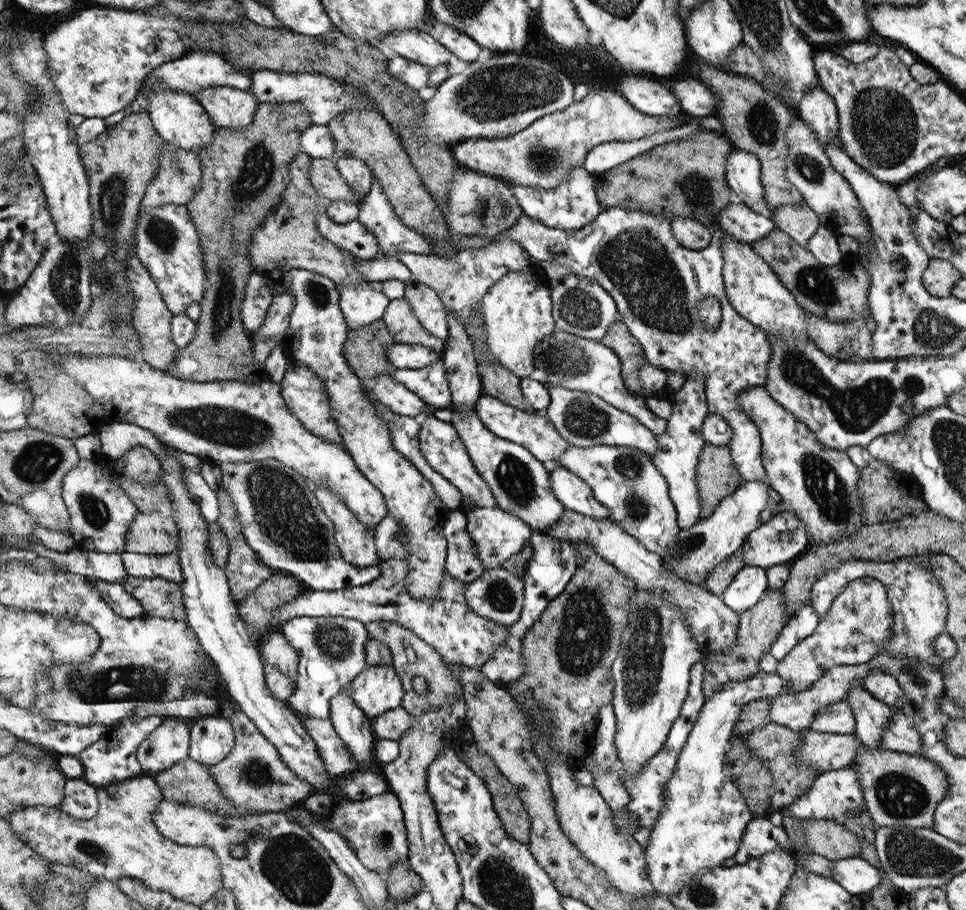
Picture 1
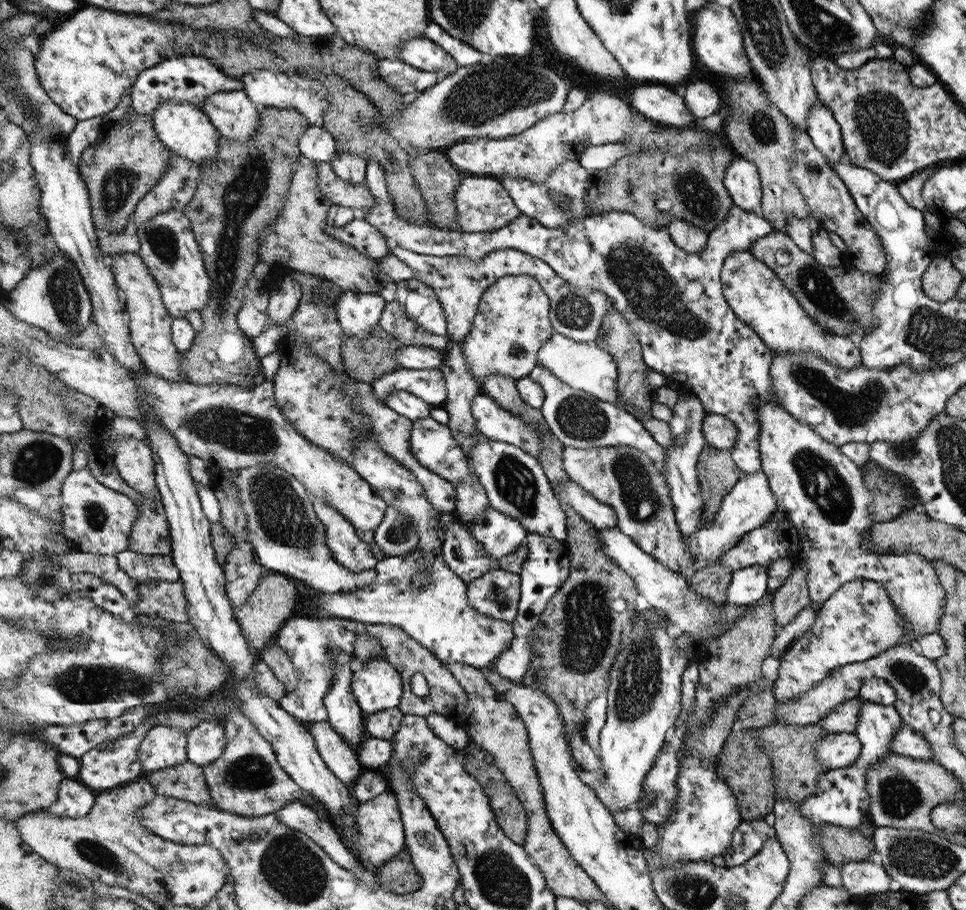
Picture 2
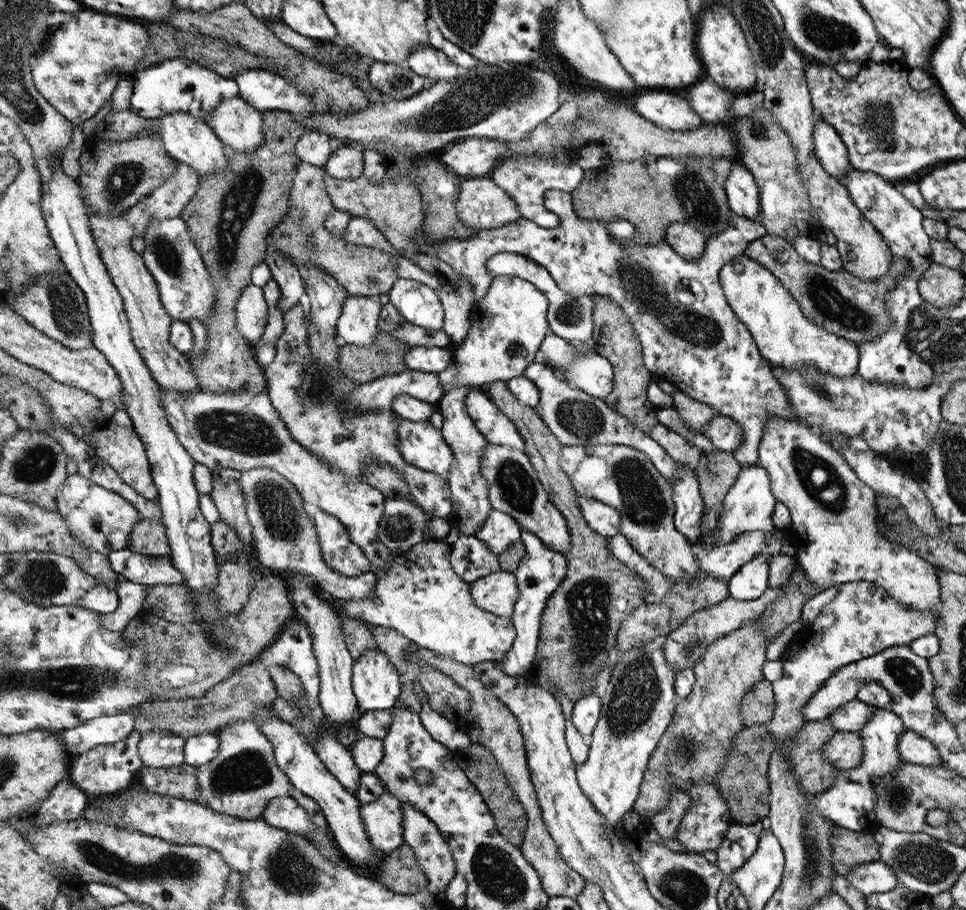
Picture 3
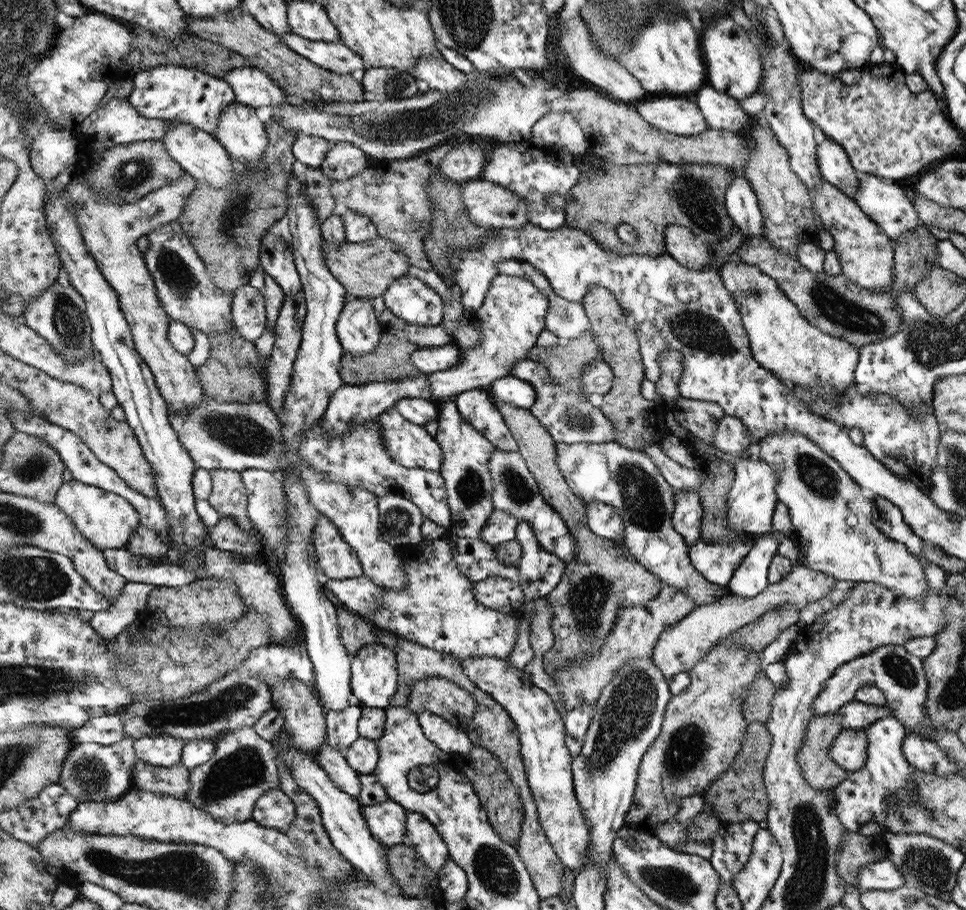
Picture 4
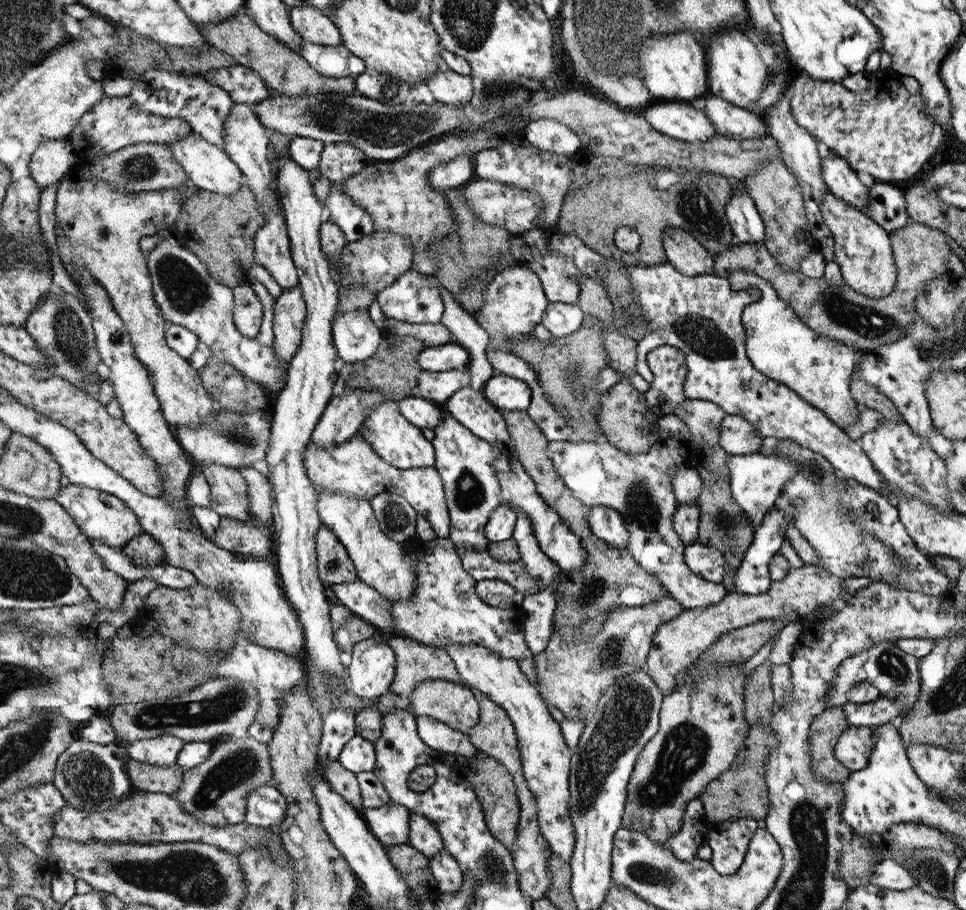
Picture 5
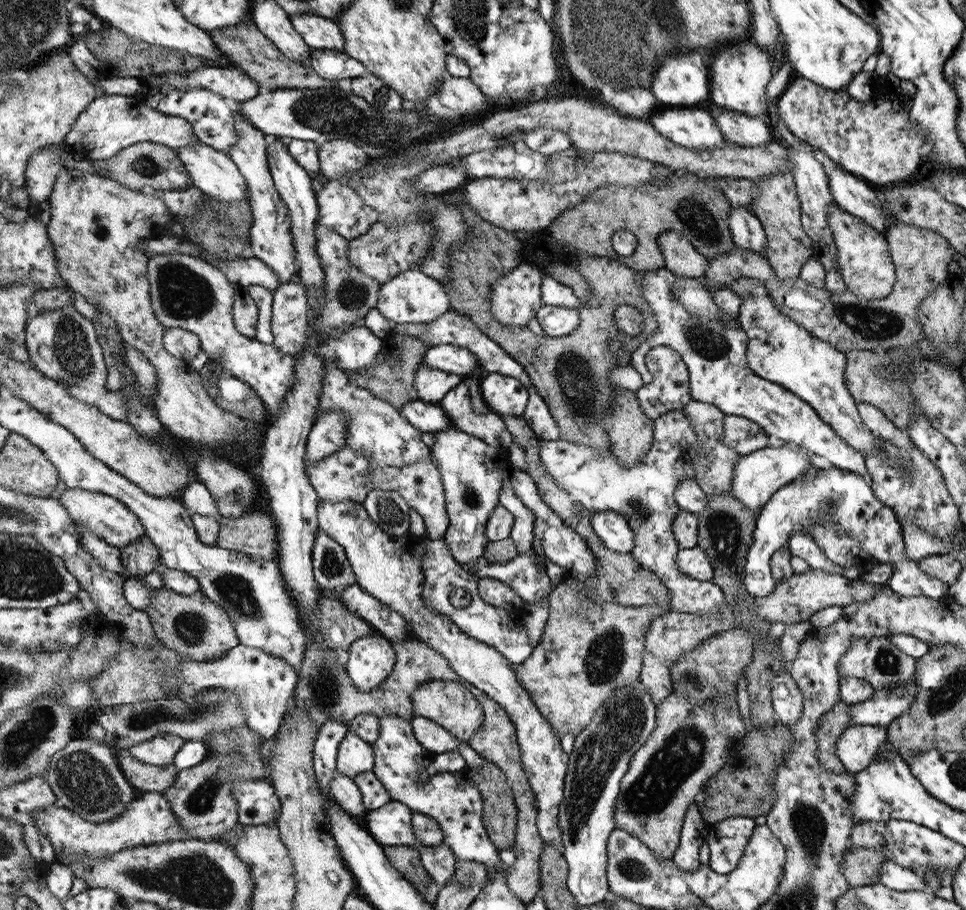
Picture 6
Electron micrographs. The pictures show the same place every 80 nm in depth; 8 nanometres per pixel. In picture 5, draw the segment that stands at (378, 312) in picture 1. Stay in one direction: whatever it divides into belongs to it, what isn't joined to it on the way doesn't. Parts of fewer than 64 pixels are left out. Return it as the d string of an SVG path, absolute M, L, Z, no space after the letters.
M366 310L338 313L332 323L332 336L339 364L371 358L384 333L370 320Z

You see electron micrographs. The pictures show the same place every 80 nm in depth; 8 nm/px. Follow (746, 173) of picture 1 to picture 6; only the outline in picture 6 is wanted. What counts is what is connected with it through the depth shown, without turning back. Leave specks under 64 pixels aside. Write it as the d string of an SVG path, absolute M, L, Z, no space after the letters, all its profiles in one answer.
M745 206L731 208L729 227L736 246L756 253L765 253L767 233L759 217L750 208Z

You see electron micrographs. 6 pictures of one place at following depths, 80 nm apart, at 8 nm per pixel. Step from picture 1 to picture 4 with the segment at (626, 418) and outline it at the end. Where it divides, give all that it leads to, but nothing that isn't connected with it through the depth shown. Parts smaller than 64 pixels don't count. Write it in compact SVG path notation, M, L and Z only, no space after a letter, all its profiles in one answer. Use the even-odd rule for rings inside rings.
M528 358L516 361L512 365L511 375L520 377L520 380L528 381L536 390L536 402L529 408L536 417L551 433L557 443L605 443L615 441L619 430L613 426L611 420L604 416L601 408L593 406L589 396L578 395L566 391L563 386L554 384L549 377L548 371L542 363L532 361ZM658 441L649 444L644 448L644 452L652 457L652 460L660 468L660 472L667 479L667 483L671 484L675 493L678 493L680 490L693 490L697 492L701 487L701 474L698 468L686 468L672 460L663 452Z

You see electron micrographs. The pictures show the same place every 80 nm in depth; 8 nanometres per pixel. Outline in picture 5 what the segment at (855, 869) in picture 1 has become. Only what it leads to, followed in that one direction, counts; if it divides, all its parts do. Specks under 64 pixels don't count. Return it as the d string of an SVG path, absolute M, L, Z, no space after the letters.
M889 857L874 867L870 875L870 884L898 891L908 890L916 885L910 872Z

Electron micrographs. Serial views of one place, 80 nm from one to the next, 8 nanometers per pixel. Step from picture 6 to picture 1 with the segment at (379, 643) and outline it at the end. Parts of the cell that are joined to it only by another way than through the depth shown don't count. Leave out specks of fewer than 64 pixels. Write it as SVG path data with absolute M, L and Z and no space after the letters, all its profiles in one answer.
M371 666L351 682L351 696L368 717L374 718L402 706L406 694L402 683L393 667Z

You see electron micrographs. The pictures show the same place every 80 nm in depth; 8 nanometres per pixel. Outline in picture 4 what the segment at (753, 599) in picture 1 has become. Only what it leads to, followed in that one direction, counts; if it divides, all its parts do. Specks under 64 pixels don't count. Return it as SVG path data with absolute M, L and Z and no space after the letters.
M774 532L757 535L755 546L736 567L730 582L725 586L727 593L742 598L760 595L769 585L768 569L778 547Z

